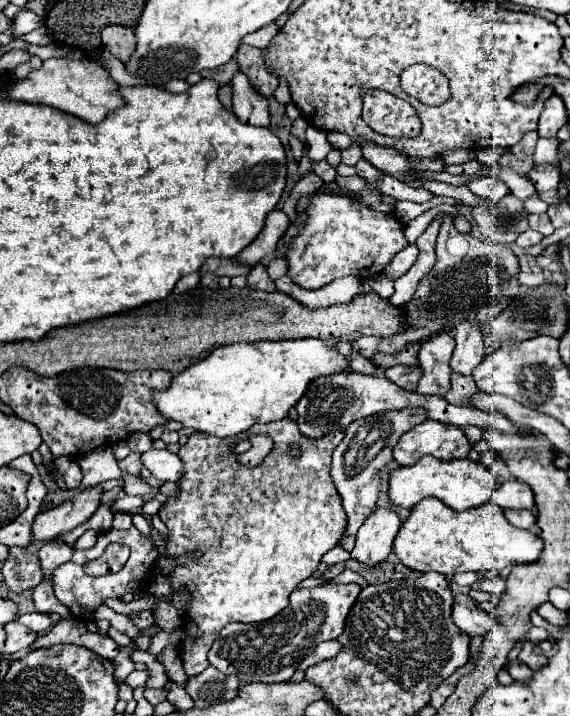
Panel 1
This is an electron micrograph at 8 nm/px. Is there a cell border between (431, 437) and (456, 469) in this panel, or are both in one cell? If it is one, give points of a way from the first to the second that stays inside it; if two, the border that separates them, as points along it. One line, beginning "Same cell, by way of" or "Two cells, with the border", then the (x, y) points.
Two cells, with the border (399, 466), (410, 466), (416, 464), (423, 456), (426, 455), (431, 455), (435, 458), (438, 458), (439, 460), (446, 461), (467, 459)

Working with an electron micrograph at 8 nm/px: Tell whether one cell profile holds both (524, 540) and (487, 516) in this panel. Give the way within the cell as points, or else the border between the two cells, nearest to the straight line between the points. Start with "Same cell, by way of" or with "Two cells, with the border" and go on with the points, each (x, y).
Same cell, by way of (502, 539)

